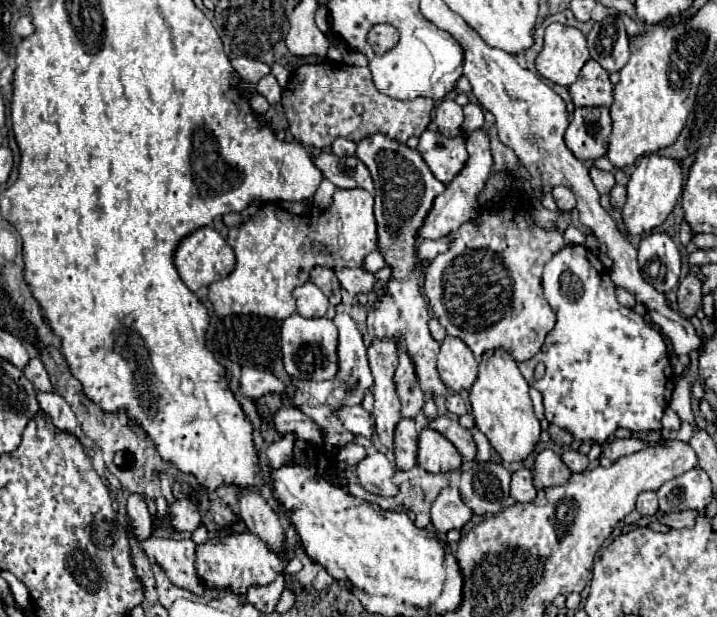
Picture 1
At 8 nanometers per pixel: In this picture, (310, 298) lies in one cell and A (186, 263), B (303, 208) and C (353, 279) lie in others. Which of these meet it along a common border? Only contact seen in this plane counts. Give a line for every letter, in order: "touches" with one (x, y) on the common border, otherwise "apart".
A: apart
B: touches (294, 297)
C: apart

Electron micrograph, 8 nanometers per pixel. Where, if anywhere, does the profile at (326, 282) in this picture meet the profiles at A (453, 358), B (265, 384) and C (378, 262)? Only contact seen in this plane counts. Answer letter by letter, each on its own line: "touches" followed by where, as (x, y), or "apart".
A: apart
B: apart
C: apart

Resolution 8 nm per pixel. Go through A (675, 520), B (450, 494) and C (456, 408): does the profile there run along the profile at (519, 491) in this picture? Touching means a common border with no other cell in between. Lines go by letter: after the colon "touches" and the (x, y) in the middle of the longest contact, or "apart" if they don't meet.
A: apart
B: apart
C: apart

